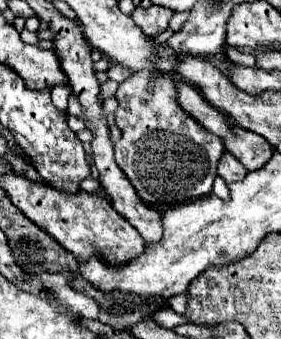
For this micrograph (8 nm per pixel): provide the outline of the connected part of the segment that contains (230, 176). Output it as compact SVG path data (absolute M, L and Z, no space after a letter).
M223 152L219 164L217 164L217 174L225 180L225 184L231 184L231 182L237 182L237 180L243 180L247 170L245 166L229 152Z

